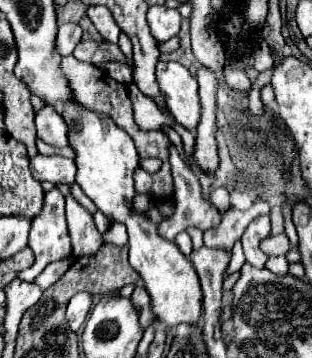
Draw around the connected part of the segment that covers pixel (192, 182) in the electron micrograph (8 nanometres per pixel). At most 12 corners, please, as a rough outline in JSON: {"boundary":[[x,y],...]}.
{"boundary":[[173,143],[175,213],[161,221],[165,239],[189,225],[207,231],[223,215],[203,199],[197,175],[181,161]]}

